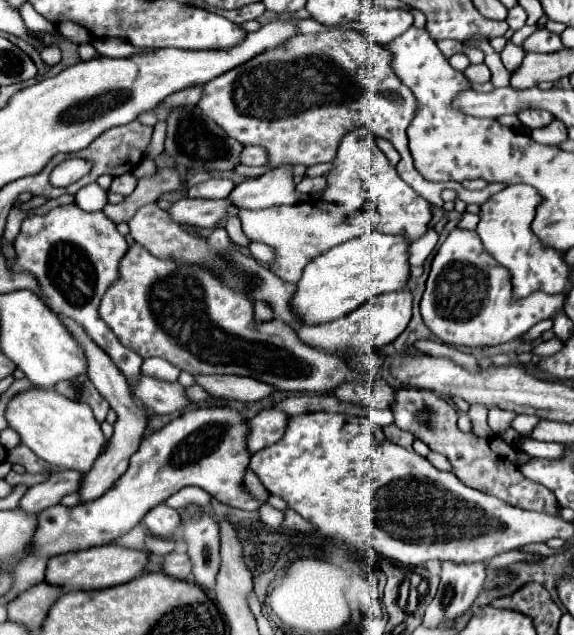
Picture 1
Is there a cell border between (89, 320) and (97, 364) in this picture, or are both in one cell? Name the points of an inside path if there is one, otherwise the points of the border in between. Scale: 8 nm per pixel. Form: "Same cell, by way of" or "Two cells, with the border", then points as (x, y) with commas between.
Two cells, with the border (63, 314), (65, 317), (72, 318), (73, 321), (77, 322), (77, 325), (81, 326), (81, 329), (85, 330), (85, 333), (106, 352), (123, 375)

